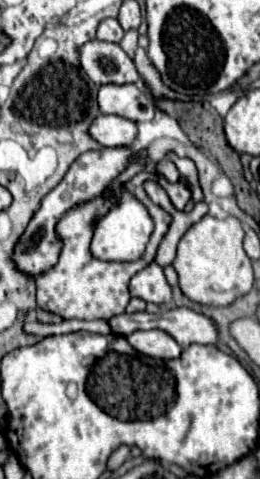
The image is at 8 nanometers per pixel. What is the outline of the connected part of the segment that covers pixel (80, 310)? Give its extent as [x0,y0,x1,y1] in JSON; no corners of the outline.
[36,173,190,319]

